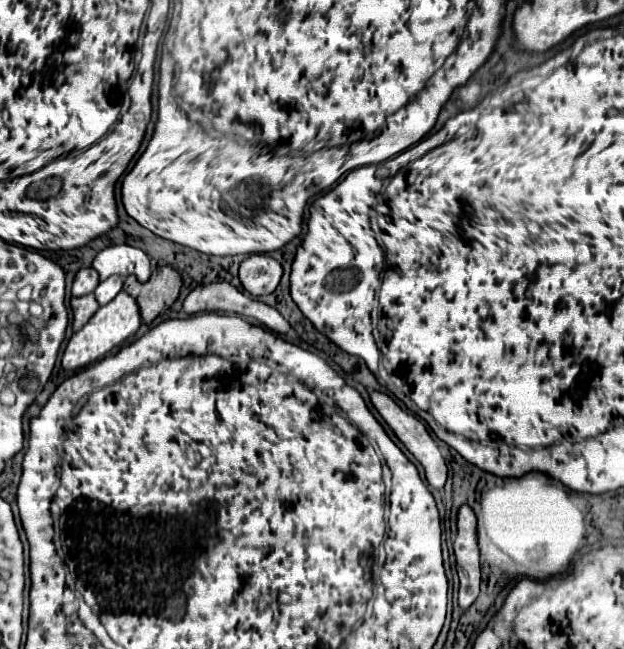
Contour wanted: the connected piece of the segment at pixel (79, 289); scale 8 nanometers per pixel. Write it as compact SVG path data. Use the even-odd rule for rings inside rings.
M83 268L77 272L75 280L73 280L73 288L71 288L71 294L73 296L85 296L85 294L91 294L99 284L99 276L95 274L93 268Z

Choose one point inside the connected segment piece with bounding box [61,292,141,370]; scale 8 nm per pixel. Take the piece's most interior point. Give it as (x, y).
(115, 322)

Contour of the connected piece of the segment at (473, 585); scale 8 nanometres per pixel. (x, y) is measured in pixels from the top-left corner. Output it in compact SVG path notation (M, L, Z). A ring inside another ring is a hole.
M461 506L457 520L457 538L453 544L459 574L459 606L467 610L480 594L481 567L477 544L477 518L469 506Z

